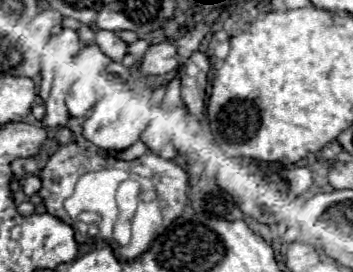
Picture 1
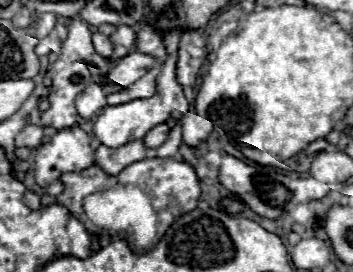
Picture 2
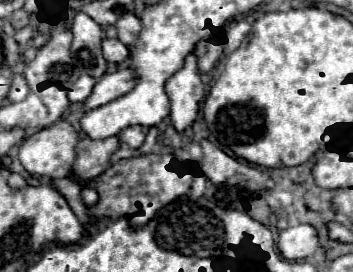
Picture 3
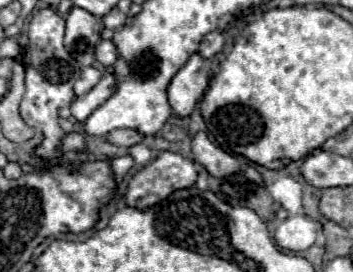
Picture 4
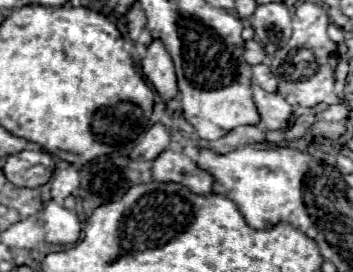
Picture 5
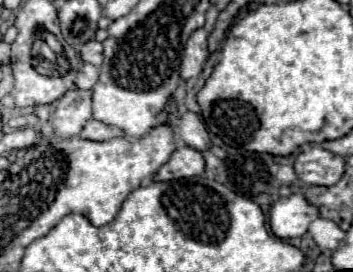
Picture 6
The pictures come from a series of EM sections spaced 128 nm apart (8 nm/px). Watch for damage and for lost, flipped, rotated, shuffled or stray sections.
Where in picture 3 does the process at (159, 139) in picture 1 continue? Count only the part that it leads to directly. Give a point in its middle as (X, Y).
(135, 136)

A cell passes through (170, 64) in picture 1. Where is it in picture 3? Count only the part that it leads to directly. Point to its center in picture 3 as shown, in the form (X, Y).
(111, 86)

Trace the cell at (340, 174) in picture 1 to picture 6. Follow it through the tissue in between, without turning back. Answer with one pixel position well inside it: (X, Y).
(322, 167)

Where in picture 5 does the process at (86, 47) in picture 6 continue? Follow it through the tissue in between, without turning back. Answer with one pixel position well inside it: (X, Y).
(253, 53)

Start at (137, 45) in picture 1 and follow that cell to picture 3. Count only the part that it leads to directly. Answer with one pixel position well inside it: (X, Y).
(128, 27)

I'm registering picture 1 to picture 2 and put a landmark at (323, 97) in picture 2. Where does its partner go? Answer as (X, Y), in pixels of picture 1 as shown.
(331, 99)

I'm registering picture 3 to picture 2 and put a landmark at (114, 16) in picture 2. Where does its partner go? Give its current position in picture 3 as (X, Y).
(127, 21)

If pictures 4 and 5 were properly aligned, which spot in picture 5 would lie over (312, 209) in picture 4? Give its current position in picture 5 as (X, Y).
(40, 209)

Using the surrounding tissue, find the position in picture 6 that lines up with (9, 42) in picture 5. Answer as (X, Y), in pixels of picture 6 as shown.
(343, 42)

